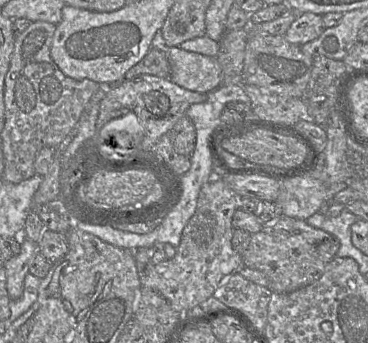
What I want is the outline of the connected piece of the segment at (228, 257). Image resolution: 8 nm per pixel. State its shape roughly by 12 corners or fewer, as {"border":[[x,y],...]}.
{"border":[[201,187],[173,258],[134,251],[142,287],[182,313],[243,266],[232,246],[242,198]]}

